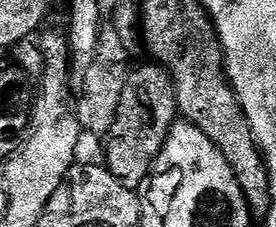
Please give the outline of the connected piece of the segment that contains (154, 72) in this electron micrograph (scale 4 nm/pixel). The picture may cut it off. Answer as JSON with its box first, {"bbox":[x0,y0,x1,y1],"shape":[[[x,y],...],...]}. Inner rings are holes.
{"bbox":[103,66,179,189],"shape":[[[152,66],[141,67],[138,71],[137,68],[130,70],[127,81],[123,85],[123,97],[119,97],[119,107],[115,113],[115,119],[109,129],[109,134],[103,139],[103,143],[105,143],[103,166],[109,170],[111,177],[115,177],[115,181],[134,189],[140,188],[145,178],[148,177],[153,162],[159,157],[159,153],[167,141],[170,129],[179,119],[177,89],[173,86],[173,78],[164,67]]]}

